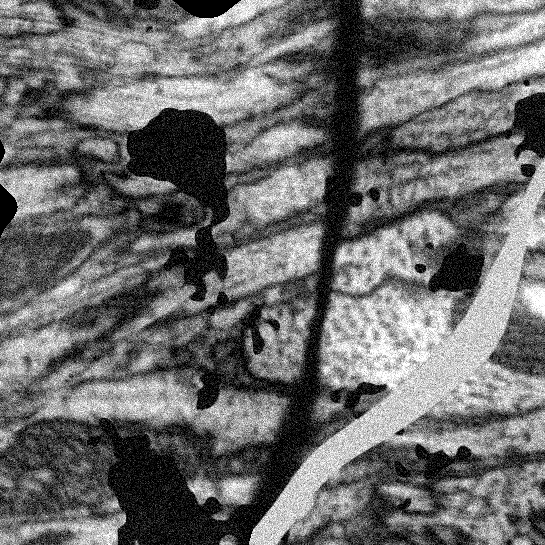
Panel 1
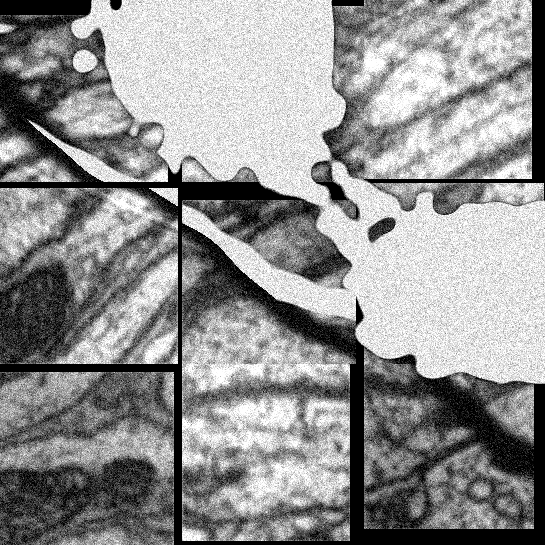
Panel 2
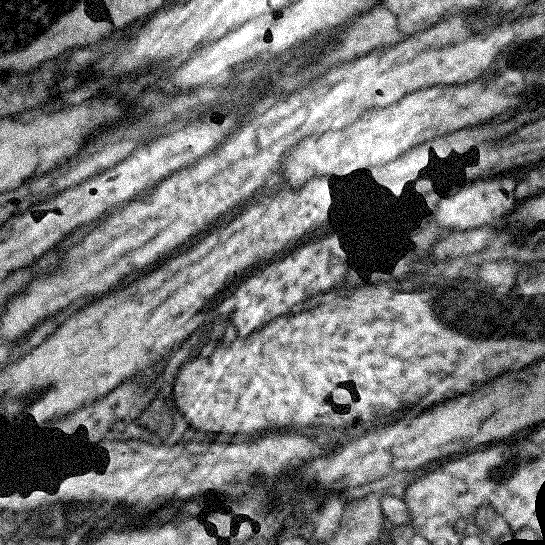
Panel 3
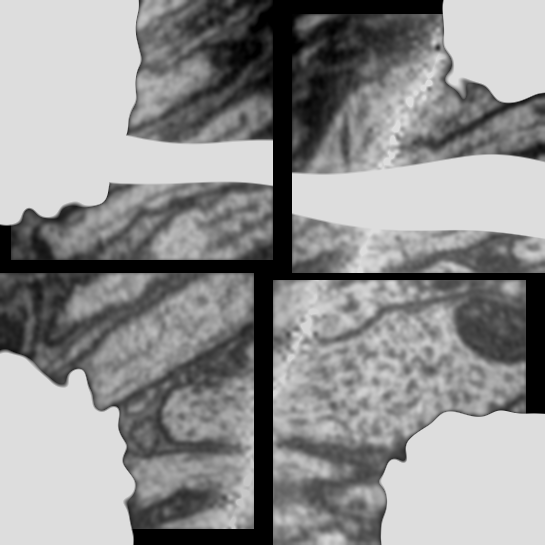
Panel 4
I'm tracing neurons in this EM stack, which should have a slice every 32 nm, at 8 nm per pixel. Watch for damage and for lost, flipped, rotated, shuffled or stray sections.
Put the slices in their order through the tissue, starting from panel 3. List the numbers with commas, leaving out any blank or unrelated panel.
3, 4, 1, 2

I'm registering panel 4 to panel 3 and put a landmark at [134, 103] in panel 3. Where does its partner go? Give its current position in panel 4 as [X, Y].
[218, 58]

